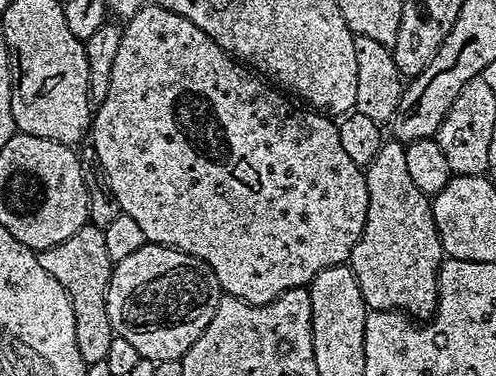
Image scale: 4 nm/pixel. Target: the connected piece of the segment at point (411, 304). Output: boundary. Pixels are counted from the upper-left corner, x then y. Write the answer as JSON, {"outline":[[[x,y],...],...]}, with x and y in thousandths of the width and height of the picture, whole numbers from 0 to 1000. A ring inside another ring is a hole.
{"outline":[[[770,378],[764,407],[756,407],[756,428],[734,447],[740,588],[716,662],[704,678],[702,707],[716,726],[716,747],[724,747],[724,779],[732,779],[732,801],[744,827],[815,827],[835,851],[863,854],[881,822],[881,739],[893,670],[873,574],[873,543],[867,521],[853,516],[837,495],[837,481],[829,481],[829,460],[821,460],[817,396],[819,383],[813,380]]]}

